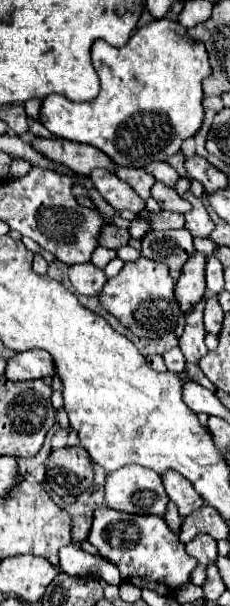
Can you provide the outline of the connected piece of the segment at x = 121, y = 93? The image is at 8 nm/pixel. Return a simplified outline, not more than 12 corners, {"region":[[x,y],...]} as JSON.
{"region":[[170,18],[92,44],[96,100],[40,122],[144,168],[204,120],[202,42]]}

